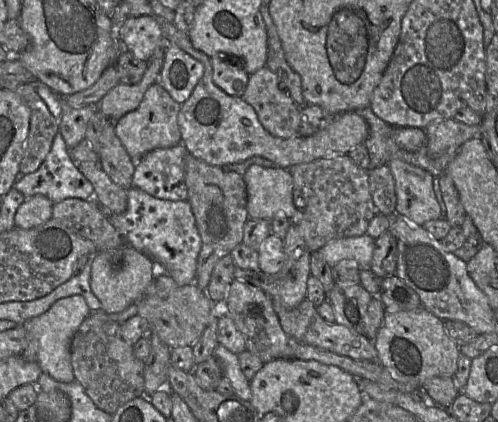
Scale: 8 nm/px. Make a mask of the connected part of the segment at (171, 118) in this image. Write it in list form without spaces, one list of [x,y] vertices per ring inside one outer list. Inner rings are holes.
[[[158,83],[151,85],[144,94],[139,107],[124,115],[115,122],[115,132],[134,162],[139,161],[147,153],[163,148],[171,148],[182,144],[178,125],[178,113],[181,104]]]

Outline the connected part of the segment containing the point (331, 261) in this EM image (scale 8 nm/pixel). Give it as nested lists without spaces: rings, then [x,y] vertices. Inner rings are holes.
[[[367,234],[337,238],[325,244],[319,252],[330,267],[342,260],[350,259],[355,261],[360,269],[369,269],[375,242],[375,238]]]

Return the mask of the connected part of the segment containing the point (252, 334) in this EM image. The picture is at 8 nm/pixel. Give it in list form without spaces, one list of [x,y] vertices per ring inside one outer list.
[[[234,279],[225,298],[228,314],[246,339],[246,350],[267,363],[276,359],[296,359],[294,352],[300,343],[282,329],[272,298],[262,289]]]

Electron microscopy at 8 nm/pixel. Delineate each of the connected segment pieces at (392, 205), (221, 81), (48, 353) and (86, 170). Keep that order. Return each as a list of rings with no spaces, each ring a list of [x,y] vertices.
[[[388,165],[368,171],[371,196],[379,214],[393,214],[396,210],[395,180]]]
[[[227,54],[210,57],[215,85],[226,94],[241,98],[246,90],[249,76],[241,65],[236,65],[236,57]]]
[[[72,295],[57,300],[45,313],[22,324],[26,330],[27,344],[20,355],[27,360],[37,362],[42,373],[48,374],[56,381],[64,383],[74,381],[70,345],[74,334],[90,313],[81,295]]]
[[[75,162],[80,172],[91,182],[94,188],[94,199],[97,203],[108,208],[112,214],[121,214],[127,208],[127,192],[115,184],[102,170],[100,162]]]

